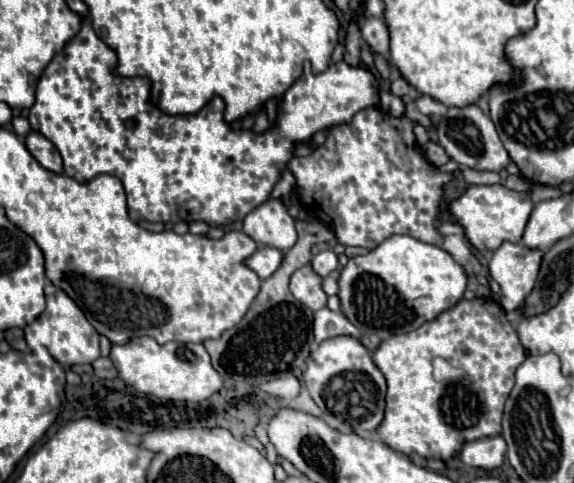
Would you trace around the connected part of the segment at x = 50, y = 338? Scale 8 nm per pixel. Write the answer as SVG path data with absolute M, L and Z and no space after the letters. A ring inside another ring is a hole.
M49 281L45 283L45 299L47 307L39 315L35 323L25 327L25 339L31 349L43 345L49 349L49 353L63 365L63 367L73 367L73 365L85 365L93 363L99 357L99 335L91 327L91 323L85 319L83 311L75 305L71 297L67 297L61 289L53 287Z

